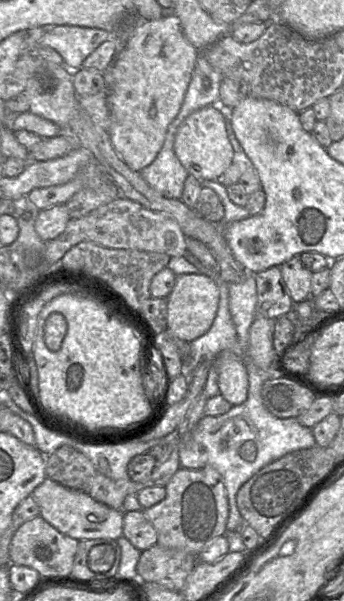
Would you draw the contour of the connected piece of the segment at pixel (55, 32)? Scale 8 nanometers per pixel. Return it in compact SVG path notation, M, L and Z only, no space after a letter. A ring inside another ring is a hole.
M60 25L47 29L40 47L50 47L64 60L64 66L76 71L103 42L113 39L114 32L98 28Z

